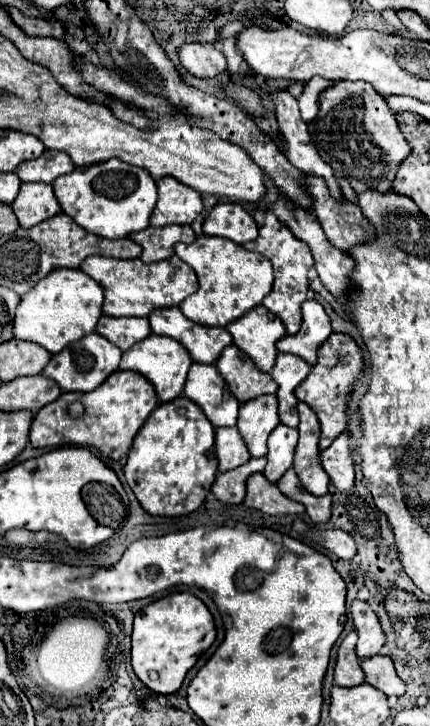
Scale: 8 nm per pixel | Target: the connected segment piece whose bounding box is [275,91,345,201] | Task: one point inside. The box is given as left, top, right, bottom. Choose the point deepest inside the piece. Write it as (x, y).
(301, 152)

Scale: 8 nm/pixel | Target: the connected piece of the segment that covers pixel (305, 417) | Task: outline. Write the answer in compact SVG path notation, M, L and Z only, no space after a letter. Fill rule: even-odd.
M307 403L297 405L299 411L299 443L295 449L293 469L297 471L303 487L311 495L325 495L329 477L319 463L319 421Z

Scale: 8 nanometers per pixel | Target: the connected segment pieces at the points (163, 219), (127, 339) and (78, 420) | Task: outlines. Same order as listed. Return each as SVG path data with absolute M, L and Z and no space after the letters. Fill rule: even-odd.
M173 177L159 179L157 189L159 189L159 199L151 213L153 227L163 227L171 223L191 225L203 209L201 195Z
M101 315L97 329L99 335L109 339L113 345L117 345L121 351L127 351L137 341L145 339L151 333L147 317L105 317Z
M115 371L113 375L109 375L109 379L105 379L101 387L93 389L91 393L61 393L59 399L45 405L33 419L29 439L33 447L79 445L87 449L97 449L103 457L119 461L129 453L133 437L157 405L157 393L141 373ZM73 401L83 403L83 415L69 415L69 405Z

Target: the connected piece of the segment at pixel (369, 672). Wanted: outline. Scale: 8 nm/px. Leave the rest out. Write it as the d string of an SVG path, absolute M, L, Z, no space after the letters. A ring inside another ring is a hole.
M375 655L371 659L365 659L361 663L365 671L365 683L373 685L375 689L383 691L385 695L403 695L405 693L405 683L397 677L393 661L383 655Z

